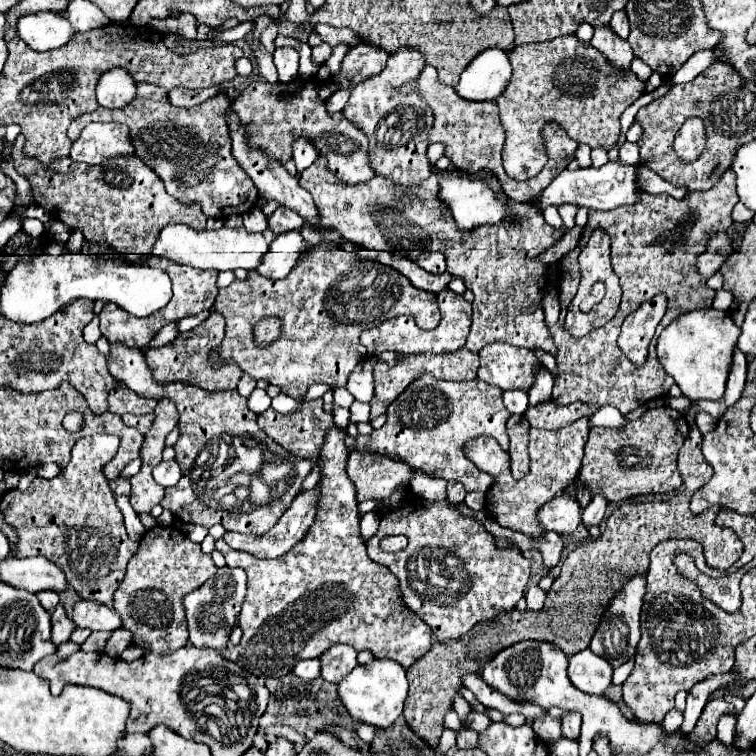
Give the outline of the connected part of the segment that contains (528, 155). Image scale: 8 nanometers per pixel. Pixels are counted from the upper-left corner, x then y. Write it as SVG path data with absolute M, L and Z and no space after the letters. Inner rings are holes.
M573 34L555 38L551 42L515 46L509 54L509 60L513 66L513 76L505 92L497 96L497 106L499 106L501 124L507 132L507 140L503 146L503 168L507 176L513 180L533 178L545 166L547 152L543 142L543 126L549 122L559 124L565 130L565 134L571 136L571 140L575 142L587 144L591 148L597 148L597 146L603 146L607 150L613 148L619 140L619 116L629 104L633 104L643 94L643 88L645 88L645 84L639 82L637 76L633 76L631 72L625 78L617 76L617 72L613 70L611 64L607 64L601 52L597 52L591 44L577 40L577 36Z

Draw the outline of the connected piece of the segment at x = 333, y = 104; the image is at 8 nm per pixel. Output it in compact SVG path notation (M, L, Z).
M337 90L335 96L327 100L327 112L329 112L329 116L335 114L335 112L341 112L341 110L345 108L349 96L351 96L351 92L347 92L347 90Z

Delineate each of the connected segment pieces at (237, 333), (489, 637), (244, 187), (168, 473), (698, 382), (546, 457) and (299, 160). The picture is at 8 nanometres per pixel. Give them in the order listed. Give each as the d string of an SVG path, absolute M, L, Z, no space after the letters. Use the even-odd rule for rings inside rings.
M323 244L305 250L299 256L293 270L289 272L289 276L283 280L263 278L253 270L249 272L247 280L235 280L231 286L221 288L213 310L221 312L227 320L225 340L221 344L221 352L213 356L213 364L221 366L223 360L225 362L233 360L251 378L265 380L269 384L279 386L281 392L291 398L303 398L307 388L317 382L325 382L331 388L345 386L353 368L367 358L367 352L359 342L359 334L365 328L373 328L399 314L411 314L419 324L419 328L423 330L433 330L441 320L433 292L415 288L403 274L399 274L389 266L383 266L373 260L361 260L355 252L347 252ZM269 316L277 316L281 320L281 336L275 340L275 350L271 344L257 344L253 336L255 324L261 318L269 318Z
M693 424L677 460L680 475L684 484L686 482L685 490L669 498L667 502L623 502L617 510L613 510L613 514L607 518L607 528L603 534L569 552L567 560L563 562L561 574L549 588L545 606L539 612L501 612L495 620L477 624L467 636L457 642L433 642L431 650L421 660L417 660L417 664L407 668L409 696L405 700L403 716L409 728L417 736L421 736L421 740L425 740L431 750L439 744L443 718L451 710L451 698L459 692L463 674L481 672L487 660L491 660L503 648L521 640L553 642L567 656L585 650L593 638L593 632L597 630L597 624L601 622L601 616L605 614L605 608L609 606L609 600L617 596L617 590L625 586L625 580L629 580L629 576L647 572L649 552L655 544L669 538L693 538L703 544L707 564L719 570L727 570L733 562L739 560L743 544L731 528L715 526L713 512L703 512L699 516L693 516L689 512L689 498L713 476L713 468L701 454L701 444L703 434L699 432L697 424Z
M137 84L135 100L121 110L99 108L93 114L79 116L69 126L69 138L77 140L89 122L121 122L129 126L135 156L139 156L165 184L167 194L181 204L201 204L207 218L225 220L233 214L249 212L259 198L253 180L237 164L231 154L231 142L225 124L227 96L217 94L195 108L177 108L169 104L167 90L155 84ZM209 122L211 122L211 148L209 148ZM215 162L215 172L213 172ZM215 174L215 180L213 180Z
M169 460L169 462L161 462L157 464L157 468L153 468L153 478L157 484L161 486L173 486L177 484L177 480L181 478L181 470L179 470L179 464L175 460Z
M709 308L695 310L673 320L657 340L657 356L663 370L675 380L683 396L689 400L717 400L725 392L725 382L731 366L733 348L739 338L739 328L727 312Z
M581 418L567 428L559 428L553 432L531 428L529 431L529 474L523 480L513 478L510 472L510 458L507 458L507 453L494 438L481 436L469 440L469 444L465 444L465 456L469 456L469 460L481 472L487 472L493 477L493 484L489 488L489 498L485 502L487 514L503 528L523 532L535 542L541 540L545 530L541 528L541 522L537 520L537 512L545 502L553 500L577 478L589 428L591 426L587 418Z
M297 138L297 140L291 144L291 148L293 148L293 160L295 160L295 165L299 173L301 170L305 170L307 166L311 166L311 164L315 162L315 158L319 156L317 148L315 148L313 142L307 140L307 138Z

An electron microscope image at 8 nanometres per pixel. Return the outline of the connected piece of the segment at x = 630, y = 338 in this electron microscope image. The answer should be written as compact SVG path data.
M658 294L624 320L619 336L619 348L625 350L625 354L635 366L645 364L655 326L660 323L666 310L667 299L664 294Z

